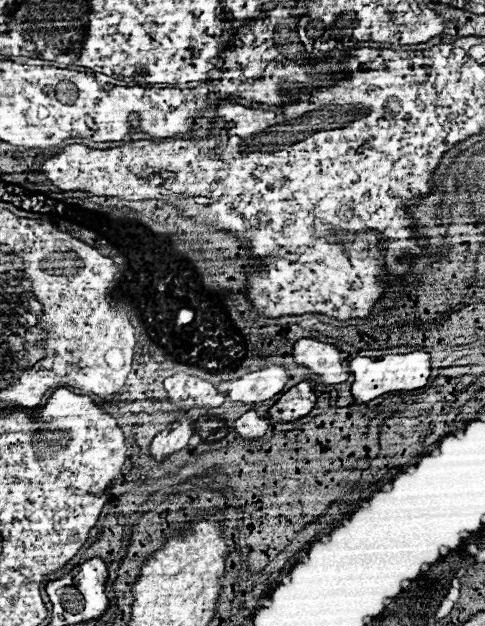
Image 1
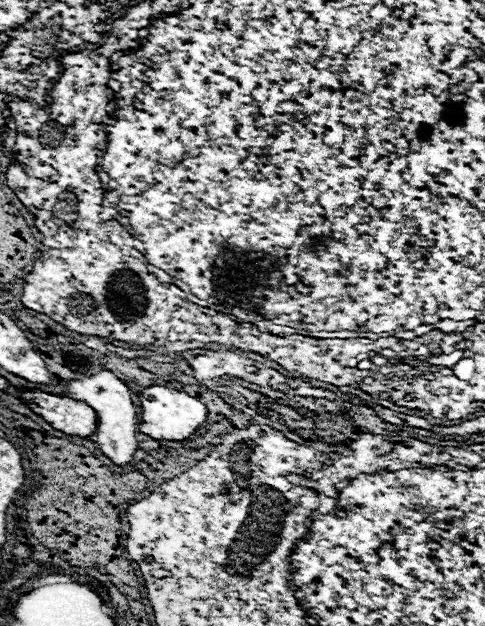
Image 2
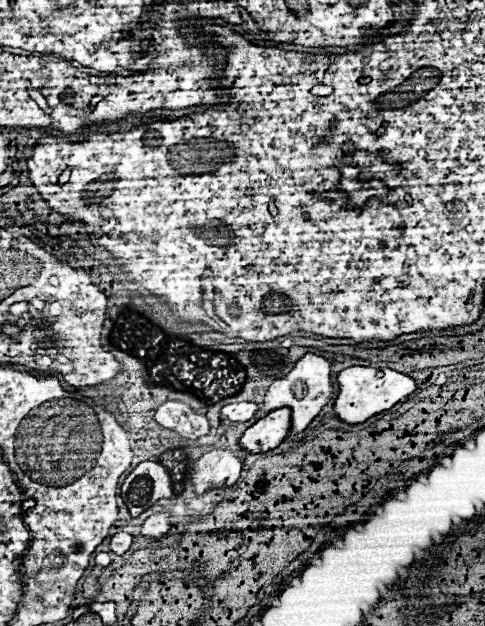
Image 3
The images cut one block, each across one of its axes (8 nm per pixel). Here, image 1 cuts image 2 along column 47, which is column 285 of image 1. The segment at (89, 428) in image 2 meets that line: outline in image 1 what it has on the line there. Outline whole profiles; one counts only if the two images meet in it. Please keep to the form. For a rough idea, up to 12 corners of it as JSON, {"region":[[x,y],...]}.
{"region":[[310,380],[292,386],[268,410],[272,422],[292,422],[316,404]]}

